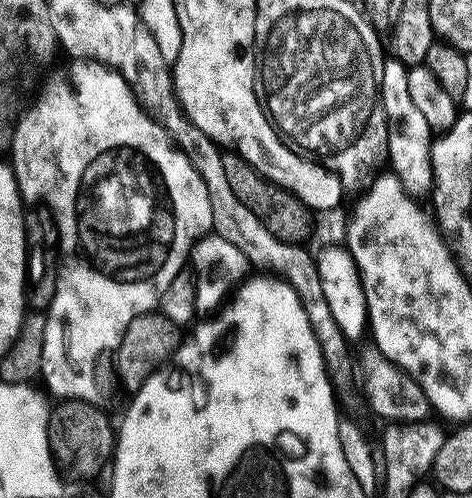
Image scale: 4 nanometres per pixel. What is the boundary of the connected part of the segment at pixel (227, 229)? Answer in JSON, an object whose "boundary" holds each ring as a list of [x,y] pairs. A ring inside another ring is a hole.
{"boundary":[[[143,35],[143,41],[137,41],[137,49],[139,49],[139,55],[141,55],[143,65],[145,65],[145,73],[141,73],[141,77],[139,77],[139,87],[141,87],[139,91],[141,93],[149,93],[149,87],[155,87],[155,91],[151,91],[151,93],[155,93],[155,97],[151,97],[151,109],[146,111],[146,113],[161,113],[163,115],[163,121],[167,121],[169,123],[169,129],[173,129],[173,133],[177,135],[177,137],[171,139],[171,142],[190,161],[193,169],[197,169],[201,181],[205,181],[205,189],[209,193],[209,205],[213,205],[214,234],[225,237],[225,241],[229,241],[229,245],[237,245],[237,249],[241,249],[241,253],[245,253],[248,264],[252,268],[260,267],[263,270],[260,272],[282,280],[295,291],[305,311],[305,317],[308,318],[312,336],[316,338],[320,353],[323,355],[323,365],[327,370],[328,378],[331,379],[331,386],[335,388],[336,392],[343,393],[343,390],[350,385],[351,378],[354,375],[356,378],[357,375],[356,368],[353,366],[353,351],[351,355],[350,349],[347,348],[349,346],[349,340],[343,335],[342,330],[337,325],[337,321],[333,319],[332,310],[329,309],[328,302],[325,301],[324,290],[321,289],[320,278],[317,275],[315,255],[311,251],[310,253],[307,252],[305,249],[306,246],[298,243],[286,243],[277,237],[273,237],[273,233],[269,233],[269,229],[265,229],[263,222],[249,209],[245,209],[245,205],[241,205],[241,201],[237,201],[237,196],[233,194],[233,189],[229,186],[229,180],[225,177],[225,168],[221,166],[224,152],[212,139],[205,137],[205,133],[201,133],[195,125],[188,122],[186,116],[180,110],[178,100],[175,98],[172,68],[165,61],[165,57],[161,57],[161,49],[157,49],[157,41],[153,41],[153,35]]]}

